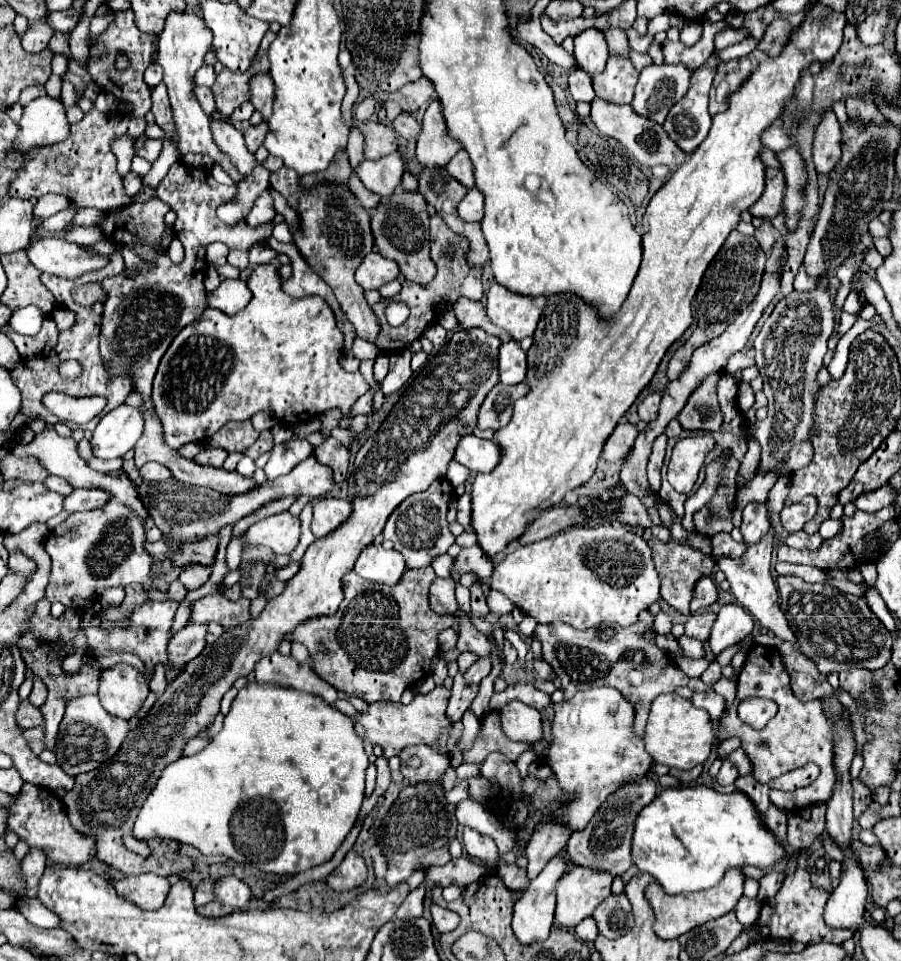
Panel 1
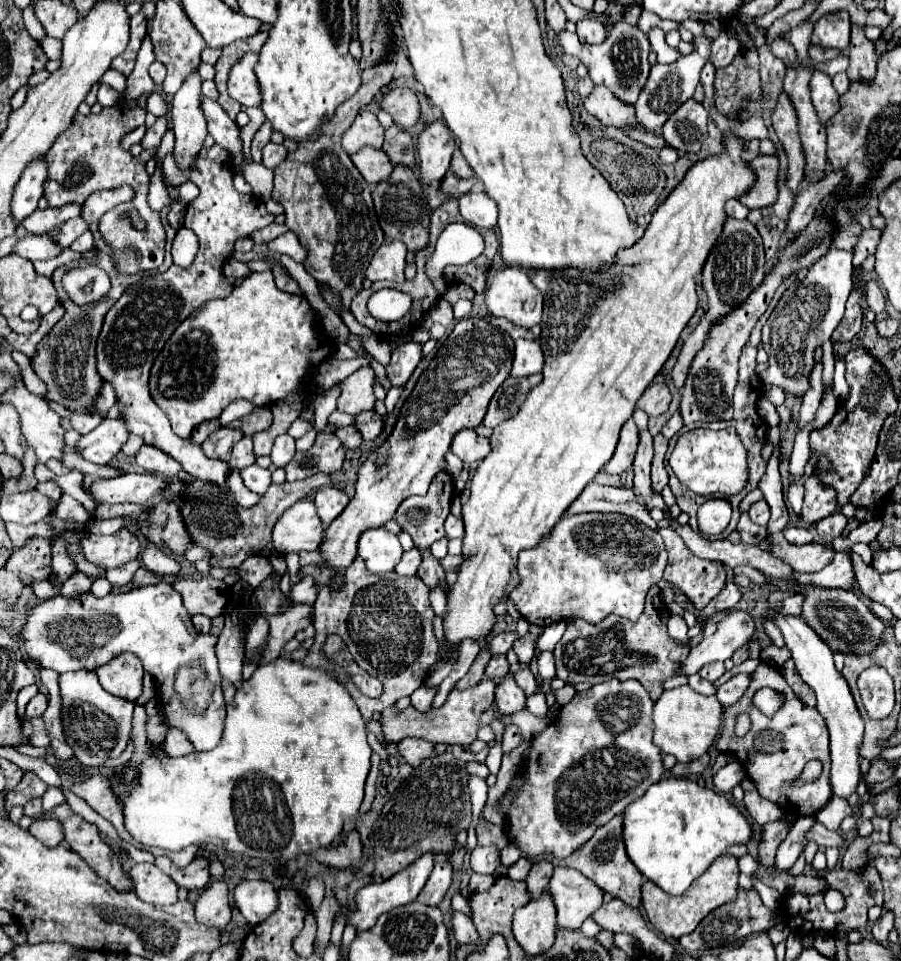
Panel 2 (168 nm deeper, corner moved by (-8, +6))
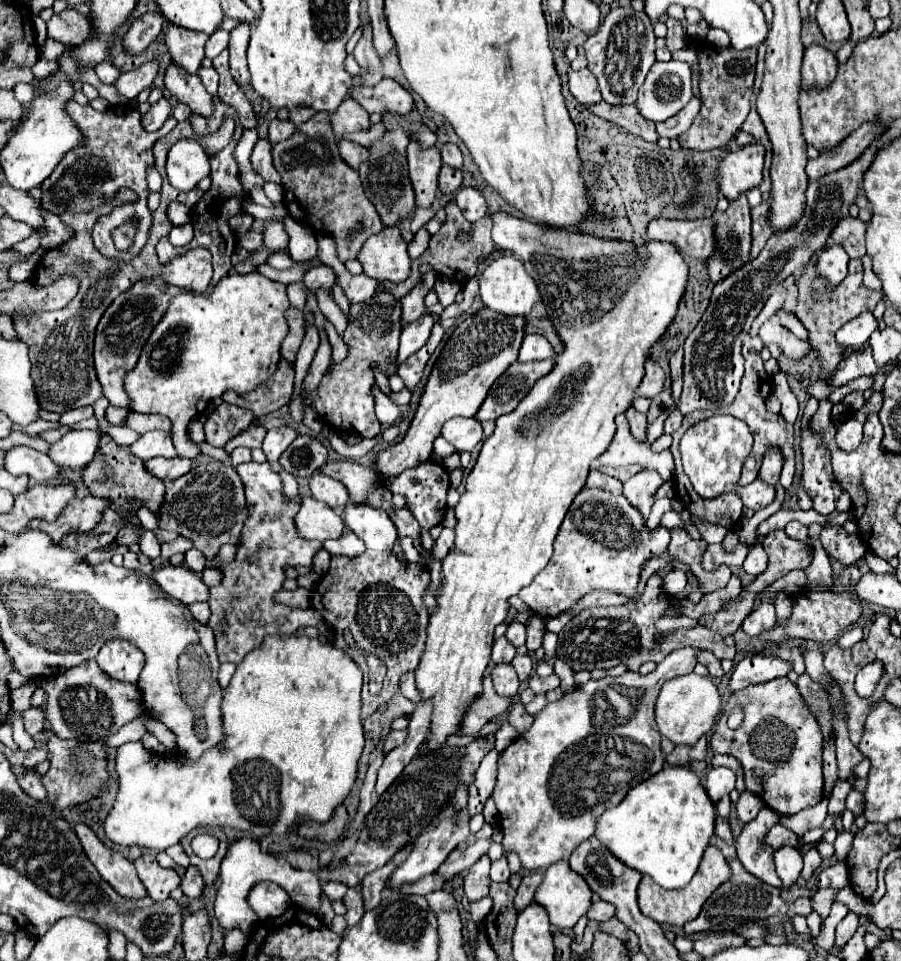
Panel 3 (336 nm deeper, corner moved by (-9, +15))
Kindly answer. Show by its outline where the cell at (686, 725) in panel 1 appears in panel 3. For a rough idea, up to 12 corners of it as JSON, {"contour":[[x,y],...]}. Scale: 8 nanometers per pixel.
{"contour":[[694,672],[668,680],[658,730],[694,746],[712,730],[720,694]]}

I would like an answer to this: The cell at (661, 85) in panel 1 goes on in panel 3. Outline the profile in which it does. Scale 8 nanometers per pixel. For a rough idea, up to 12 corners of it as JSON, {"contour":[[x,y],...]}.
{"contour":[[654,62],[638,92],[646,120],[664,122],[690,98],[690,64]]}

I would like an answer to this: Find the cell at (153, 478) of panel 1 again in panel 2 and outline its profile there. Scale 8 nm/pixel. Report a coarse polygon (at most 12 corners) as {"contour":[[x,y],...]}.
{"contour":[[141,445],[135,461],[141,469],[175,477],[179,461],[153,445]]}

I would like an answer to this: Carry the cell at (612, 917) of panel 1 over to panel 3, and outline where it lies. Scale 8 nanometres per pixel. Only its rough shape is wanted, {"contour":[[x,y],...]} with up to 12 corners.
{"contour":[[594,902],[586,914],[590,920],[606,922],[614,916],[610,902]]}

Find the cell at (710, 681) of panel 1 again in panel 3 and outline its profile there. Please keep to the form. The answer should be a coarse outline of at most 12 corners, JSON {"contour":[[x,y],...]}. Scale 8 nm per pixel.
{"contour":[[708,650],[698,654],[698,662],[708,668],[710,676],[724,674],[720,660]]}

